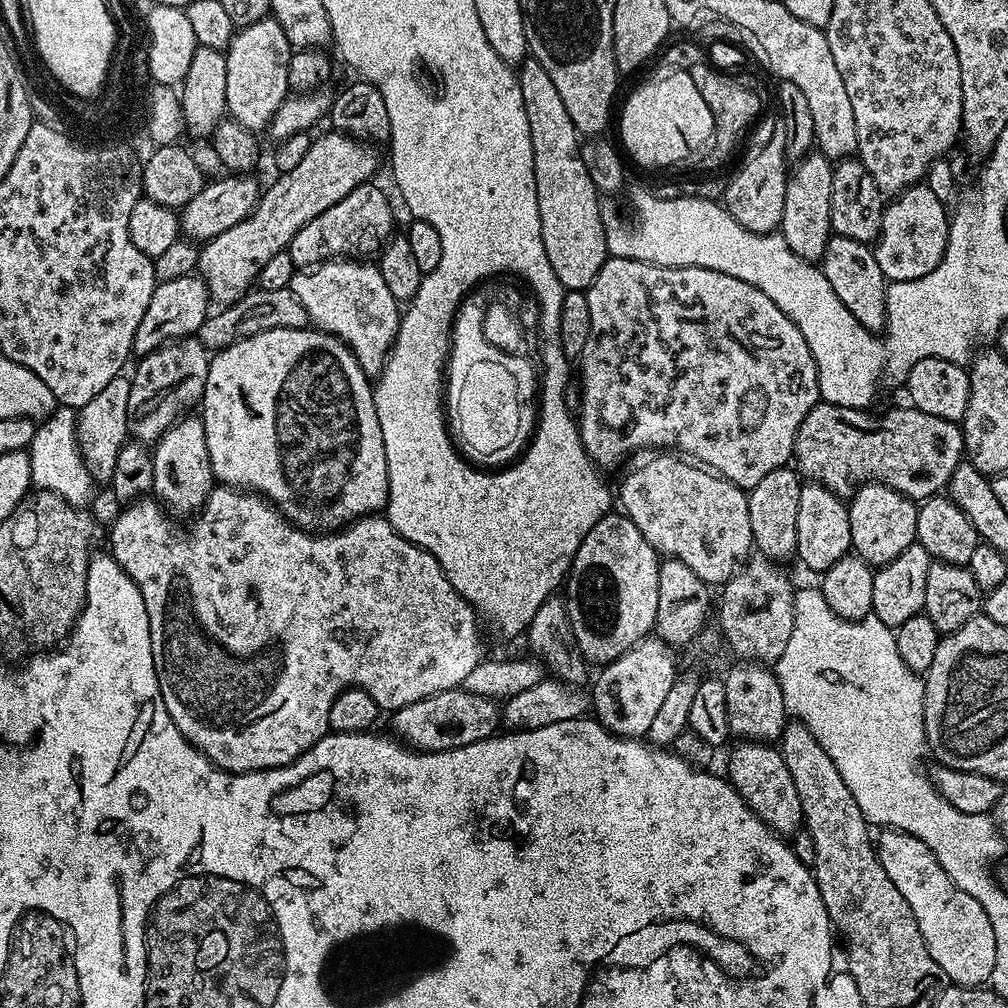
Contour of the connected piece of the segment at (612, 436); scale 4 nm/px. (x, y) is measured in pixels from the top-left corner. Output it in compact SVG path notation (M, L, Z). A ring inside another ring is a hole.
M613 256L605 260L602 270L598 270L594 282L586 290L586 296L588 296L588 337L585 338L584 349L580 352L580 416L578 412L578 427L582 438L582 446L597 469L616 468L631 452L640 452L643 448L652 448L648 450L679 450L685 457L699 462L703 467L715 472L717 476L724 476L732 484L737 484L737 486L745 490L751 490L754 486L758 486L758 482L762 482L762 478L766 478L766 474L770 474L770 470L785 467L793 459L796 435L802 426L802 418L806 418L806 414L810 414L812 407L820 400L816 363L810 354L810 346L806 346L806 338L802 338L802 330L798 330L798 326L794 326L794 322L790 322L790 318L786 318L786 314L782 314L782 310L778 310L778 306L774 306L774 302L770 302L770 298L766 298L766 294L762 294L762 290L750 286L750 282L742 282L742 278L730 278L730 274L722 274L718 270L663 268L657 264L647 264L641 260Z

